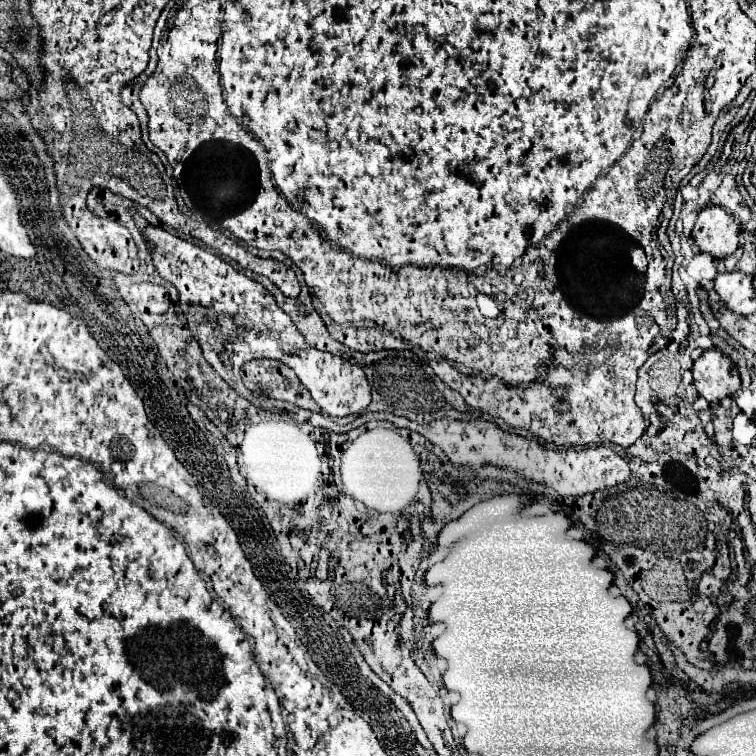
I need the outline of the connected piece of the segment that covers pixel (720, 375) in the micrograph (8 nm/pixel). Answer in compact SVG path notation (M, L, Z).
M716 348L706 350L692 366L694 386L698 394L704 396L710 404L720 402L724 396L732 396L738 392L742 378L738 366L732 358Z

